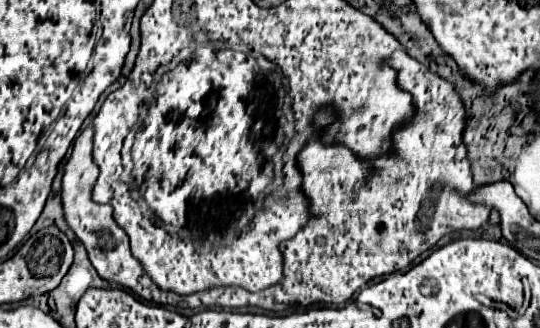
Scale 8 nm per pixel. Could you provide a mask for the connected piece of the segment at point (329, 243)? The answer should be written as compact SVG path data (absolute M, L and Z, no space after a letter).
M395 50L395 54L391 54L391 58L385 62L397 70L399 88L407 90L415 98L415 118L394 129L391 153L373 161L362 160L339 144L327 146L317 134L307 140L297 154L297 166L303 174L303 194L311 198L311 210L315 210L319 218L311 218L311 222L307 222L307 226L303 226L295 238L289 238L279 248L283 254L283 278L279 284L269 286L253 296L243 294L243 298L229 300L229 306L261 306L263 310L271 312L285 312L295 306L307 308L311 304L337 306L351 300L353 294L369 280L407 268L417 256L433 248L445 234L455 230L477 230L489 220L489 206L467 200L475 186L467 160L467 146L463 144L467 108L459 92L423 64L419 66L417 74L417 60L407 56L403 50Z

